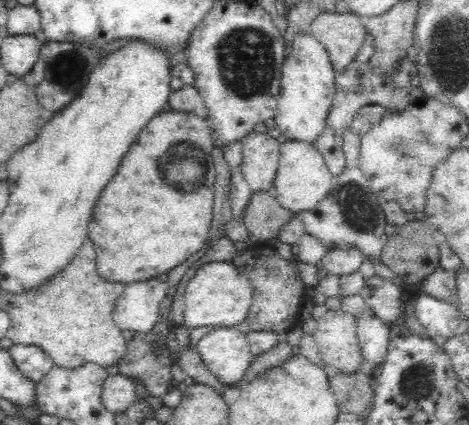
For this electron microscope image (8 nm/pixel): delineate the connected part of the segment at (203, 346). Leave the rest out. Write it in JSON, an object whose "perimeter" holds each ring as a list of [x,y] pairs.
{"perimeter":[[[221,327],[206,333],[195,348],[224,387],[244,377],[253,357],[247,334],[236,327]]]}

